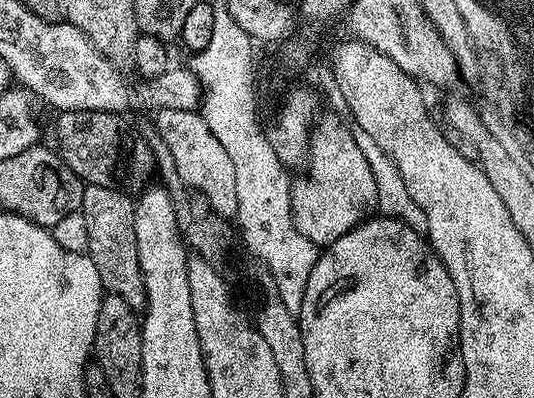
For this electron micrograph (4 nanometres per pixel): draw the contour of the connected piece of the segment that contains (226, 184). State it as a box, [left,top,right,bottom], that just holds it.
[155,108,237,217]

